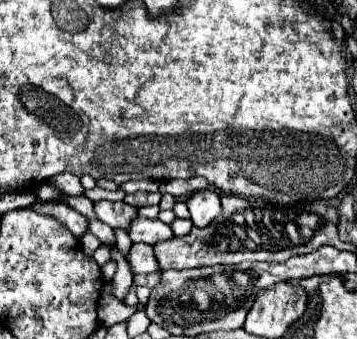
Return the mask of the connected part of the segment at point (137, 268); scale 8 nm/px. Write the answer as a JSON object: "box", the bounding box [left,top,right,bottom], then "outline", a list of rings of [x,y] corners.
{"box":[127,244,159,274],"outline":[[[133,244],[127,252],[127,262],[135,274],[139,274],[139,272],[151,274],[151,272],[159,270],[159,264],[153,256],[153,248],[147,244]]]}

